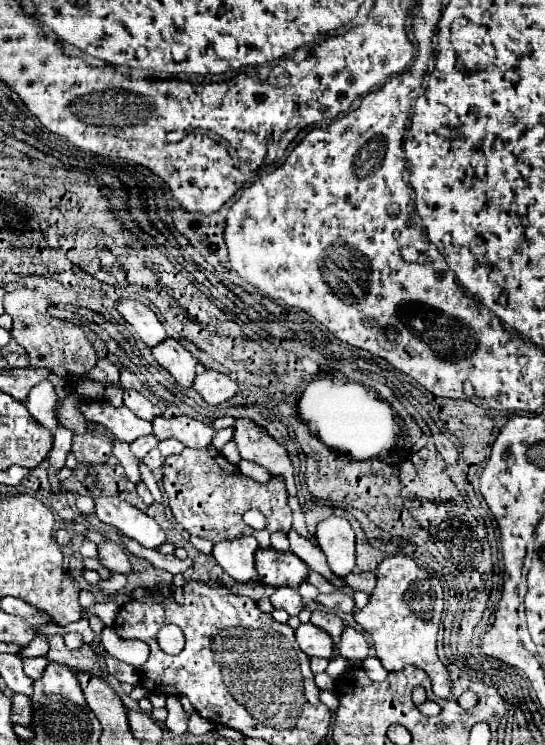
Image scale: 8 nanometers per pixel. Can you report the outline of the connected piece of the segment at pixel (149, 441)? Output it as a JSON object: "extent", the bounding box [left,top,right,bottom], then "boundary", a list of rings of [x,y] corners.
{"extent":[130,435,158,459],"boundary":[[[148,435],[148,437],[140,437],[140,439],[132,441],[132,443],[130,443],[130,449],[132,449],[132,453],[134,453],[138,459],[144,459],[144,455],[146,455],[150,449],[154,449],[156,445],[158,445],[158,439],[156,439],[154,435]]]}

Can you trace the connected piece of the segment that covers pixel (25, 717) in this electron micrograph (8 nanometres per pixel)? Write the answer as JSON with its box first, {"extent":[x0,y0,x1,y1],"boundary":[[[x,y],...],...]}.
{"extent":[11,694,32,727],"boundary":[[[15,694],[11,708],[11,721],[24,727],[32,727],[32,701],[26,695]]]}

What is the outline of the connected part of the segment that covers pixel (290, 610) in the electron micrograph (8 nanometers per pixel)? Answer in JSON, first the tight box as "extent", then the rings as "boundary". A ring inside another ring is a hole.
{"extent":[270,587,304,615],"boundary":[[[288,587],[276,589],[276,593],[270,595],[270,601],[276,609],[284,609],[288,615],[298,615],[304,607],[300,593],[296,589],[288,589]]]}

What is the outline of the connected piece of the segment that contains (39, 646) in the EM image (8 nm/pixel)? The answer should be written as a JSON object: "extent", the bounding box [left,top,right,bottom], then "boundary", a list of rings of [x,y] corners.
{"extent":[20,635,48,657],"boundary":[[[40,635],[36,639],[32,639],[32,643],[28,643],[28,647],[22,647],[20,651],[20,657],[44,657],[48,651],[48,643],[46,643],[46,637]]]}

